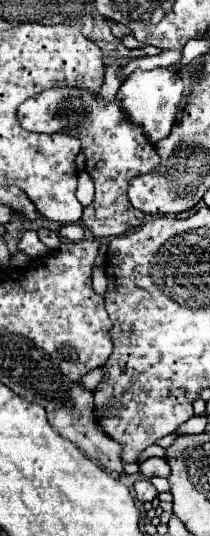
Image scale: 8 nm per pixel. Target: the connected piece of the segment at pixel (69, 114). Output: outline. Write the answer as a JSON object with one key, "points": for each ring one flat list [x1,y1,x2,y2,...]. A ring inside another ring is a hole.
{"points":[[53,87,23,101,17,109,17,117,25,131,67,131,81,141,87,157,87,173,95,183,95,199,83,209,83,223,95,237,125,235,129,229,143,223,145,215,131,207,127,199,127,187,129,181,139,173,157,171,161,159,149,139,145,139,139,125,131,125,117,99,105,105,99,95,91,95,89,91,79,91,77,87]]}

